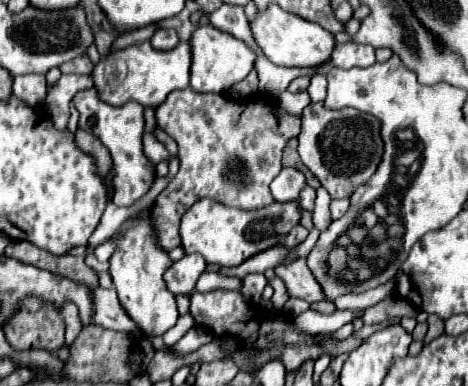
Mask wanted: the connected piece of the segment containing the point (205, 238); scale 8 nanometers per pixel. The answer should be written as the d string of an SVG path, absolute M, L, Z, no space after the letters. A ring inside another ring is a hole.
M214 199L196 201L184 215L180 225L180 237L184 253L200 253L206 263L216 265L240 265L246 257L260 253L276 243L282 243L286 233L300 221L298 201L272 203L262 209L242 211L224 207Z

